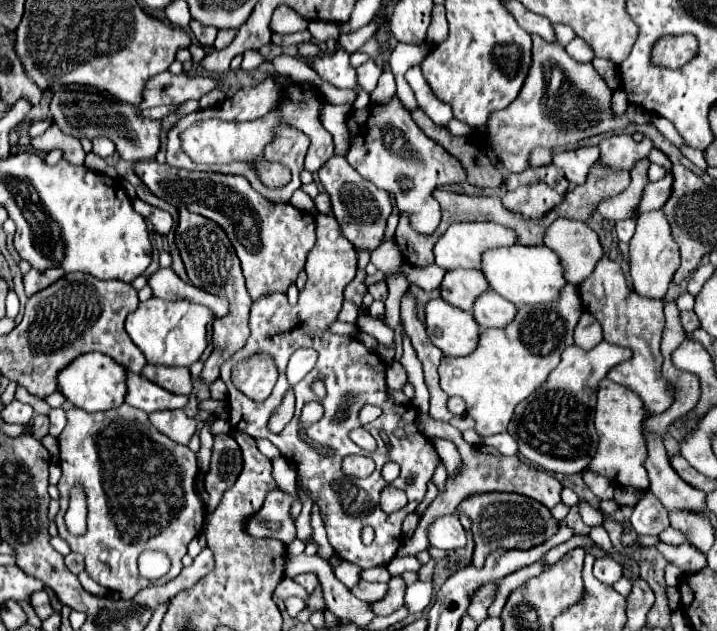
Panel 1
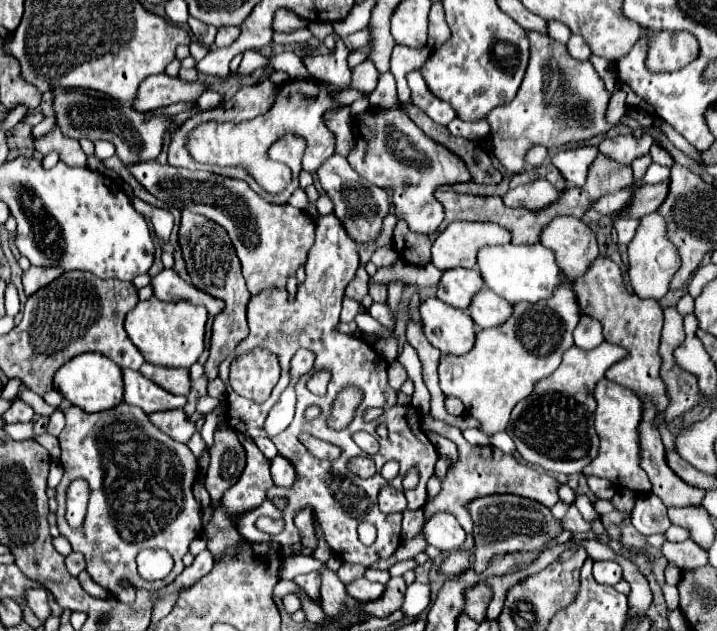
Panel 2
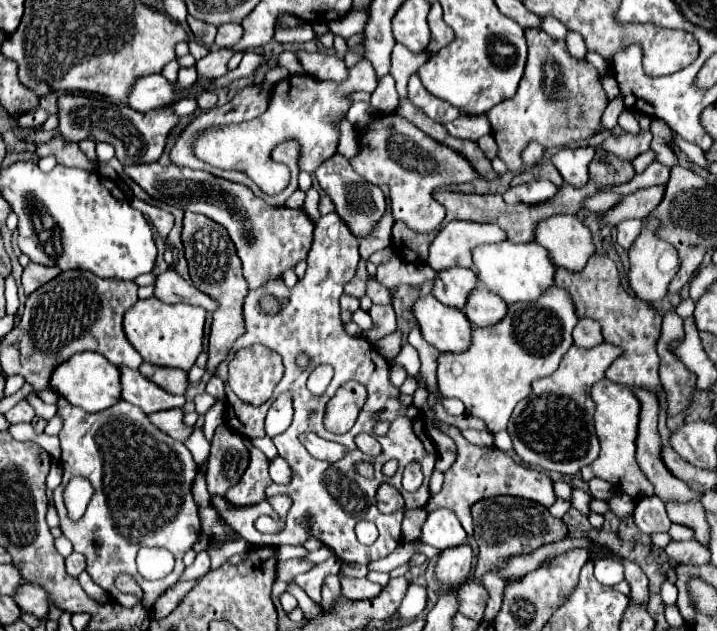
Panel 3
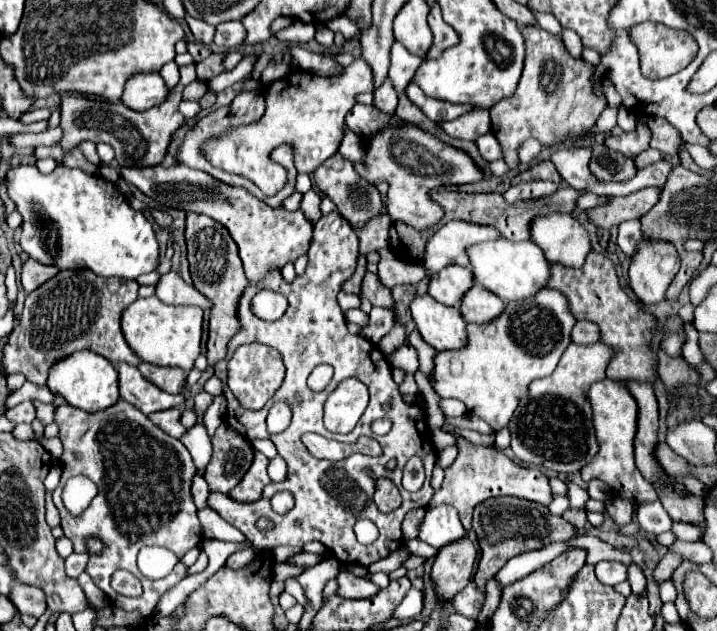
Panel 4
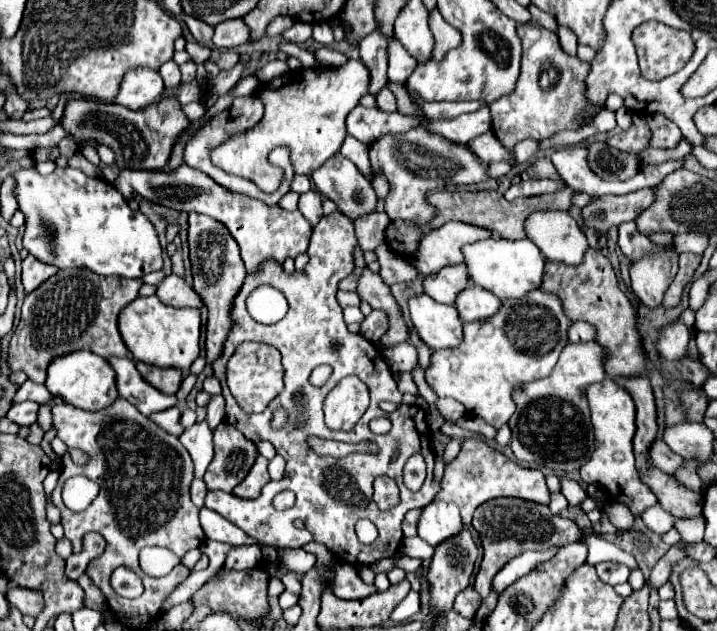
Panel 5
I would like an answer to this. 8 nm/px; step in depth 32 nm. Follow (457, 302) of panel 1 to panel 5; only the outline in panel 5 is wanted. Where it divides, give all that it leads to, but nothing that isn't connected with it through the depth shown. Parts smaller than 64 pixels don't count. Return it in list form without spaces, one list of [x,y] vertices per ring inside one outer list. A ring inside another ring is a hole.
[[[464,264],[444,266],[442,270],[424,276],[424,282],[422,282],[424,294],[428,294],[430,298],[442,304],[454,304],[456,294],[464,290],[466,284],[468,284],[468,276],[466,276]]]

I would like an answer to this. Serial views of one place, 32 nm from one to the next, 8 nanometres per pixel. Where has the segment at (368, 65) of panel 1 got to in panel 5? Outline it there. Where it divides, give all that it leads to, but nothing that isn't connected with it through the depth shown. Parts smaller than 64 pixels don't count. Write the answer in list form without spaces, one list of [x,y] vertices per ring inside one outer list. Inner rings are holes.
[[[348,60],[346,64],[336,68],[300,68],[280,78],[272,78],[270,82],[258,88],[258,98],[264,104],[264,116],[258,122],[258,126],[254,126],[254,130],[248,130],[246,134],[234,136],[232,140],[216,148],[212,152],[212,162],[222,170],[226,170],[228,174],[236,174],[252,180],[264,192],[274,192],[280,182],[280,170],[268,164],[268,154],[274,148],[284,146],[290,150],[290,162],[294,172],[310,176],[316,168],[320,168],[330,156],[334,156],[340,150],[346,138],[344,120],[360,104],[360,98],[366,94],[366,90],[368,90],[368,70],[364,68],[364,64],[360,64],[360,60]]]

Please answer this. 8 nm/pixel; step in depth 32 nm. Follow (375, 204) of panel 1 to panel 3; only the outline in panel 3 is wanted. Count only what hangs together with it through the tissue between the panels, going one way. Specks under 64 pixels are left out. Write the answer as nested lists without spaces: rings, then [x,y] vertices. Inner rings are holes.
[[[334,154],[314,174],[318,178],[320,188],[332,198],[338,216],[348,224],[348,228],[352,230],[354,236],[368,234],[372,230],[372,226],[384,216],[384,210],[386,210],[386,198],[384,198],[384,194],[380,192],[378,186],[368,184],[362,176],[358,176],[354,172],[354,168],[350,166],[350,162],[344,156]]]

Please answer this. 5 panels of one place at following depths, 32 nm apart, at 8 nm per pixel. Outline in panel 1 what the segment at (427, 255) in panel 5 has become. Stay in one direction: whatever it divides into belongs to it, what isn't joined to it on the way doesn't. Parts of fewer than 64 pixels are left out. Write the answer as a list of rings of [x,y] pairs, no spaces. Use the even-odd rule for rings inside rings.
[[[456,222],[452,224],[434,246],[434,262],[444,270],[454,268],[480,268],[480,252],[494,246],[510,246],[516,242],[516,234],[494,222]]]

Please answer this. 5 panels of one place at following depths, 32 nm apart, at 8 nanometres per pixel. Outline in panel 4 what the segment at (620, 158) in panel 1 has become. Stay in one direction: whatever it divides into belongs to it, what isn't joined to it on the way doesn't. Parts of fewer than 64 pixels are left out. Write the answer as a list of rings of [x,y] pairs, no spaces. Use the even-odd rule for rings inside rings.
[[[636,122],[636,130],[634,132],[624,132],[620,136],[610,136],[606,138],[606,146],[624,154],[624,156],[638,156],[642,150],[648,148],[652,134],[650,128],[642,122]]]

